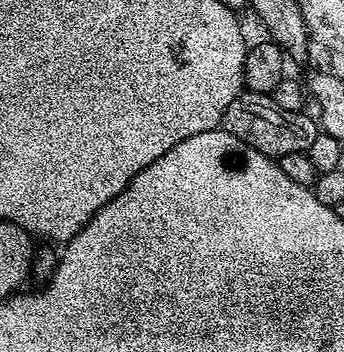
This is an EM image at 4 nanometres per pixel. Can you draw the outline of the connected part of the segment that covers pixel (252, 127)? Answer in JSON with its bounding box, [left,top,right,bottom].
[221,90,318,158]

